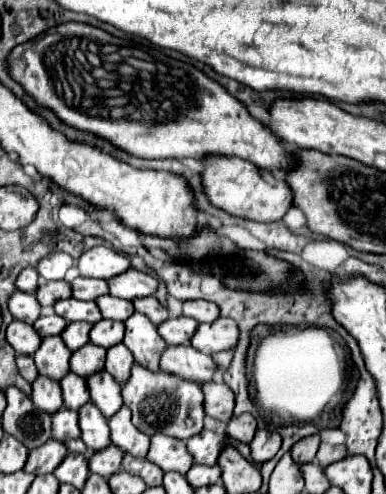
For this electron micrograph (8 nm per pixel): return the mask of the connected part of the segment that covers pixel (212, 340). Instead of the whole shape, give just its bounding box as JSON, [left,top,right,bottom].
[191,317,237,355]

